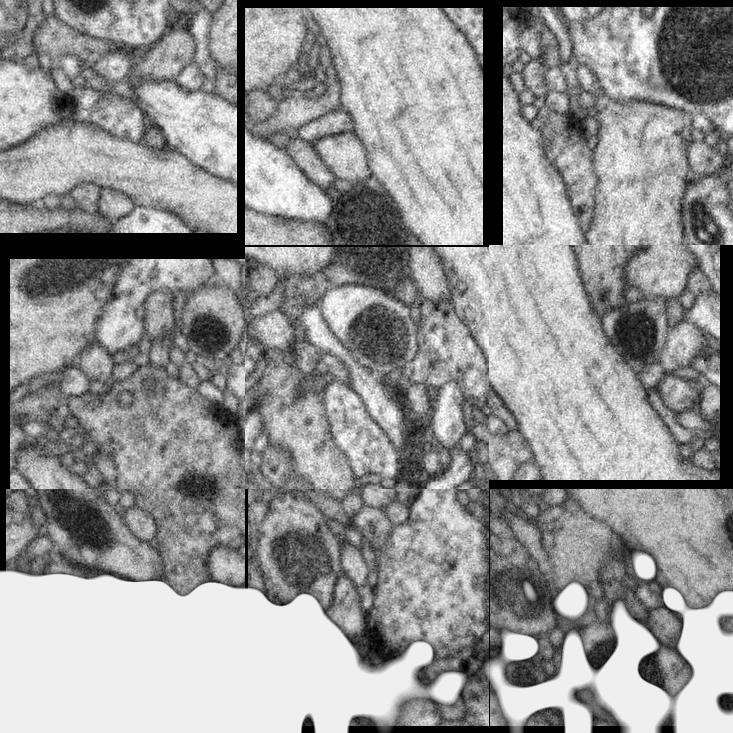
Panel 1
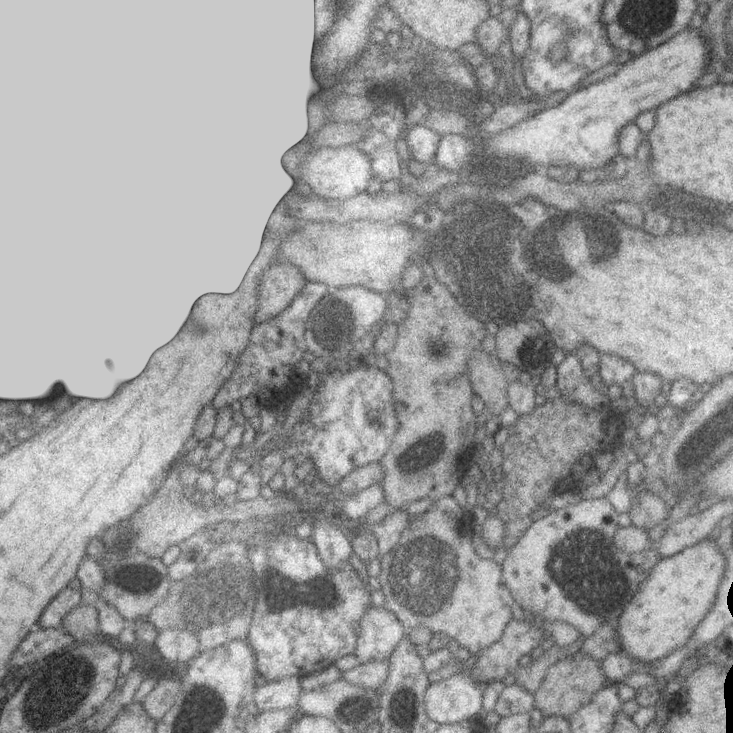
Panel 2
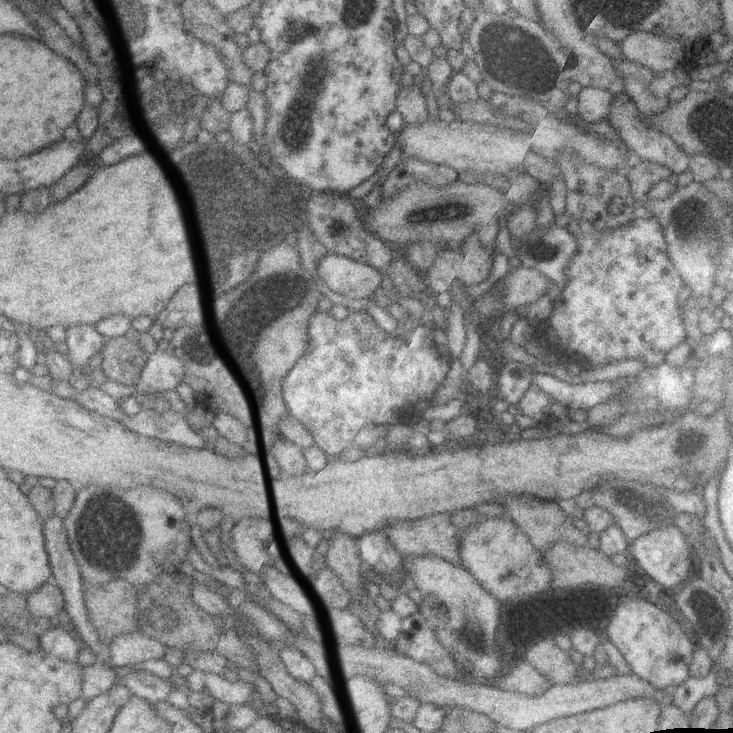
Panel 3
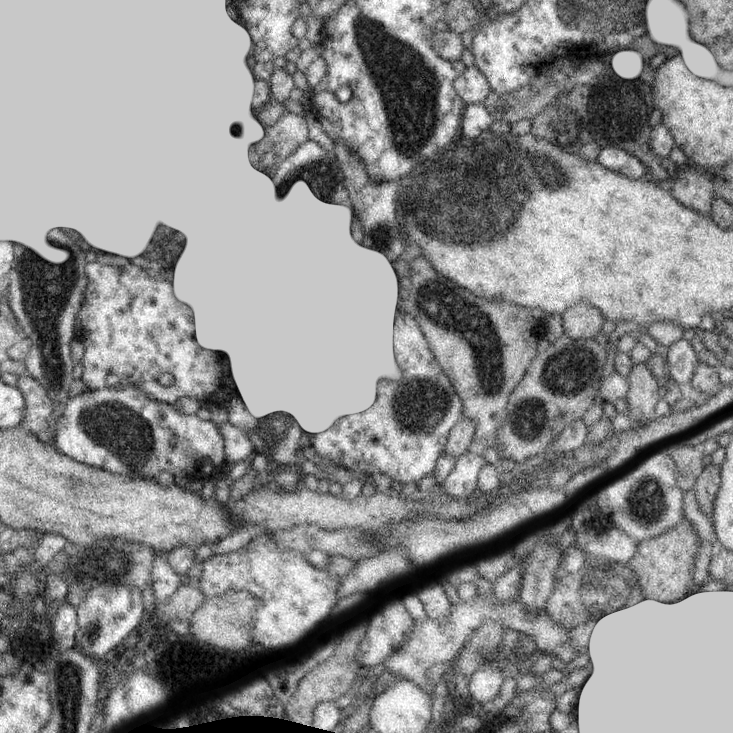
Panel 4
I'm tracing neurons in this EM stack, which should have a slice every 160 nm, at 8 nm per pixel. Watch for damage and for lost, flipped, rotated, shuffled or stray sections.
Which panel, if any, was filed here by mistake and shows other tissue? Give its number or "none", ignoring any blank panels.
none

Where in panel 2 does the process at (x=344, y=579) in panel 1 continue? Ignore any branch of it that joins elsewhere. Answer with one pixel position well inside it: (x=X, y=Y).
(x=379, y=633)

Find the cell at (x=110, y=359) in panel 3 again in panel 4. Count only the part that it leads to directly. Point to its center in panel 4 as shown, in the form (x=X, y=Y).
(x=643, y=394)

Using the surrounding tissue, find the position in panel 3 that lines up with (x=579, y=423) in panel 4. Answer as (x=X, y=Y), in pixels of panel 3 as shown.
(x=189, y=408)

